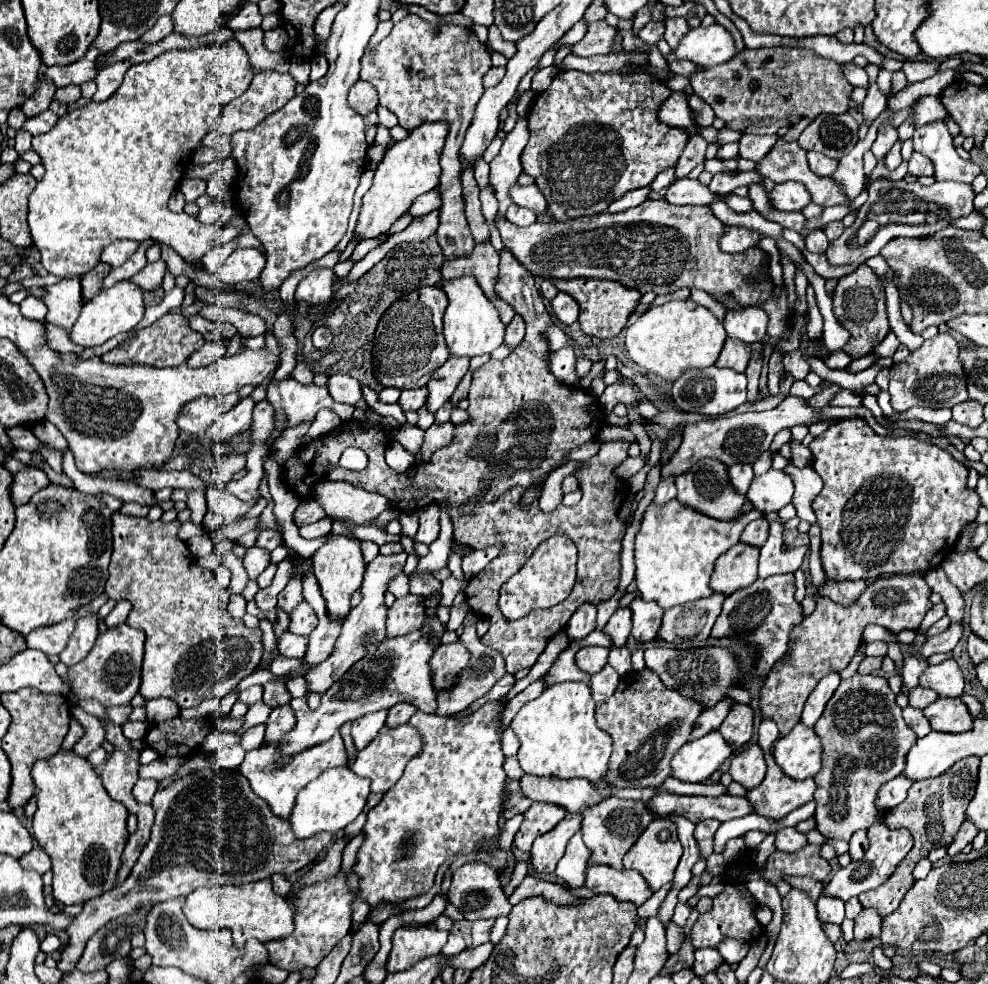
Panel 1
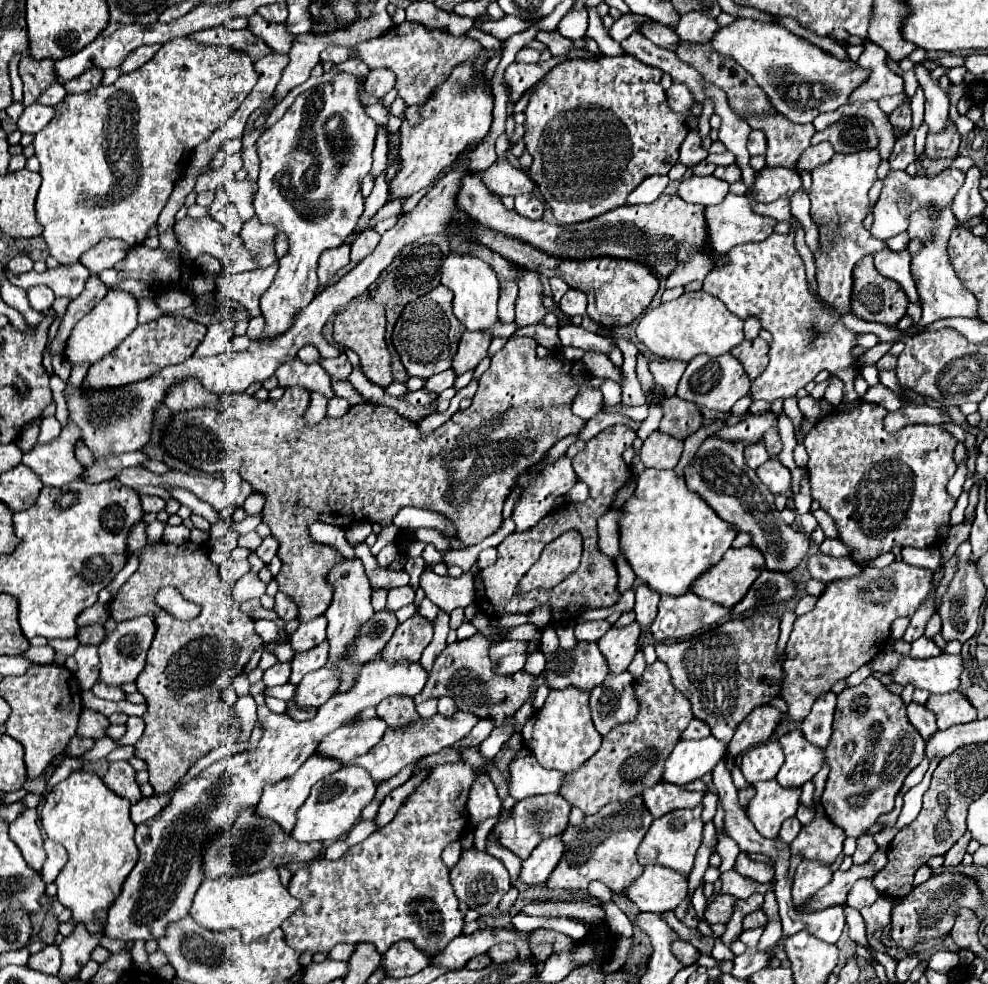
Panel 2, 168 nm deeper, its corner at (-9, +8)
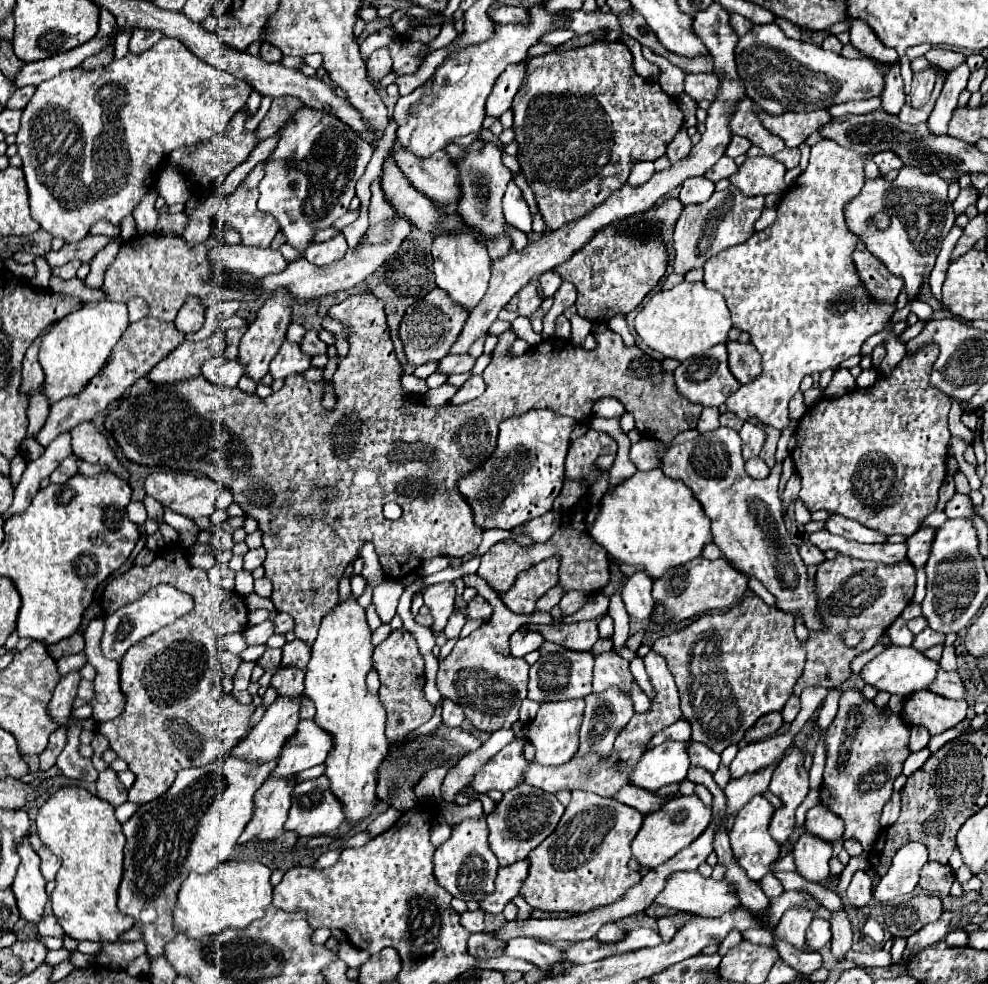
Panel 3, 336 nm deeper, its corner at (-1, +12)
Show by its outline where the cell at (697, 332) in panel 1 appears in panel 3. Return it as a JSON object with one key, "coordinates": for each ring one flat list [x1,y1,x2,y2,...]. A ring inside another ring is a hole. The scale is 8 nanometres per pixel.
{"coordinates":[[681,282,671,290,659,290,655,292,641,308,641,312,635,318,635,332,639,338,653,350,661,352,667,358,687,360,689,356,695,356,699,352,709,350,715,344,727,342,727,332,731,330,731,316,727,310,727,304,719,292,713,292,705,288,703,282]]}

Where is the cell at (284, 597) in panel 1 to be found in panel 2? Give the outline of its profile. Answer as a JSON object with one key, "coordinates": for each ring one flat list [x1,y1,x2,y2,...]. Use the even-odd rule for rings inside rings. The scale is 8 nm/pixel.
{"coordinates":[[277,592,277,596,275,596,275,612,285,622,297,618,297,606,295,606,295,602,291,602,291,598,287,598,287,594,281,594,281,592]]}

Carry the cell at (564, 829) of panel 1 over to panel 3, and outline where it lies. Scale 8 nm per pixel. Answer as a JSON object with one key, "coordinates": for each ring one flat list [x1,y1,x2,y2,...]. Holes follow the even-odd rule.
{"coordinates":[[527,860,515,862,515,864,505,866,505,868,499,868,497,878,495,878,495,892,489,894,489,898,483,898,479,902,479,908,483,912,489,912,489,914,503,912,505,904,511,902,517,896,523,880,527,878,527,870,529,870]]}

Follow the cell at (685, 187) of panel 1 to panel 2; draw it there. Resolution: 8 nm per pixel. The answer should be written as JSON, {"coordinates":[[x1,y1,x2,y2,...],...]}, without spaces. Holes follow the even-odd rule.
{"coordinates":[[689,176,681,180,679,192,685,202,695,202,703,206,715,206,725,200,729,194,729,184,725,180,719,180,715,176]]}

